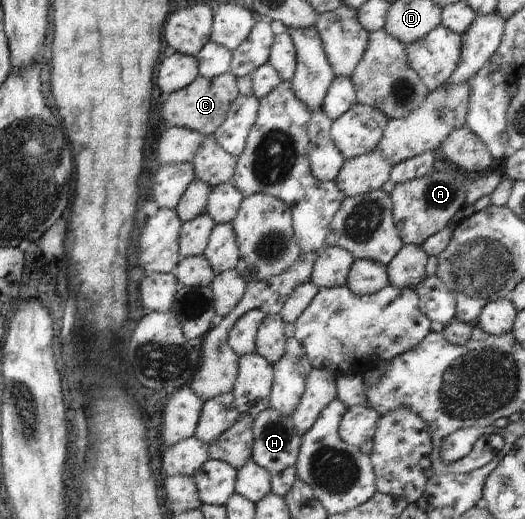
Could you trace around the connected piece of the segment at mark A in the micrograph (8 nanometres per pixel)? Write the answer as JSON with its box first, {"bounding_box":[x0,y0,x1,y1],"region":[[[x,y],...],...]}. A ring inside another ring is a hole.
{"bounding_box":[391,165,465,245],"region":[[[438,165],[429,175],[396,185],[391,194],[395,227],[405,245],[421,245],[438,231],[443,231],[451,217],[465,204],[465,187],[459,171]]]}

